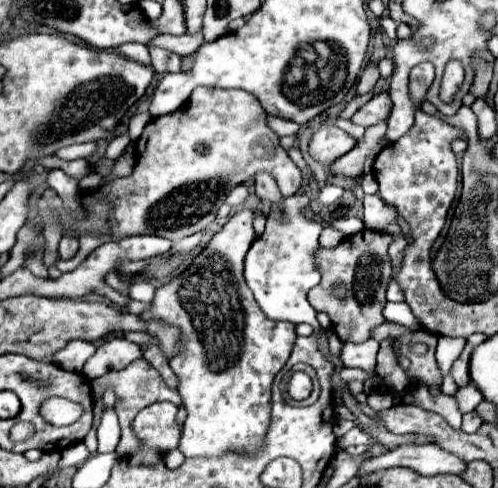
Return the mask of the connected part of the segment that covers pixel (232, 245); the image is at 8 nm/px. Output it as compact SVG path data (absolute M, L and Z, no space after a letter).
M250 209L238 211L230 221L206 243L206 247L194 257L194 261L170 283L156 289L150 311L144 319L160 317L182 329L186 349L182 355L170 361L170 367L180 379L178 393L182 407L188 411L178 449L186 459L196 457L222 457L226 453L256 455L266 441L266 429L270 425L270 389L276 373L286 365L296 341L296 325L288 321L268 319L254 301L244 281L244 257L254 241L252 229L254 213Z

